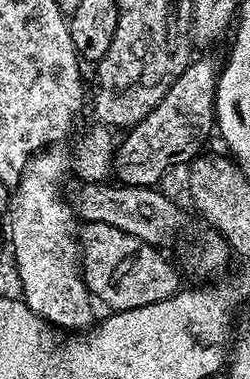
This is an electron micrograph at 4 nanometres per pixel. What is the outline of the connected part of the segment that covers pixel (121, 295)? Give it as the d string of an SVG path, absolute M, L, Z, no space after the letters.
M85 222L80 229L80 272L82 282L86 285L91 298L95 302L107 305L110 311L128 311L136 307L148 307L152 303L160 303L160 299L168 299L179 292L178 273L161 257L155 246L144 243L124 231L116 231L116 227L108 227L108 223Z

